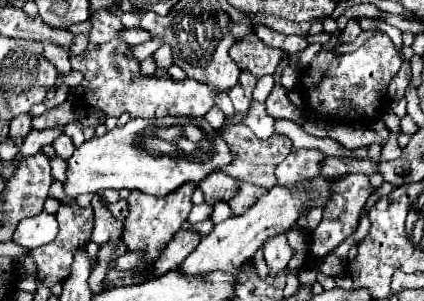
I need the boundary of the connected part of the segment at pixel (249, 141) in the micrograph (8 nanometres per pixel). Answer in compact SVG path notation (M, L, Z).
M247 125L225 127L223 133L225 133L225 141L231 145L231 149L235 153L235 163L225 167L225 173L243 181L243 183L255 183L255 185L261 185L265 189L275 187L277 185L275 167L291 153L291 149L293 149L291 139L287 139L283 135L273 135L271 139L257 139Z

